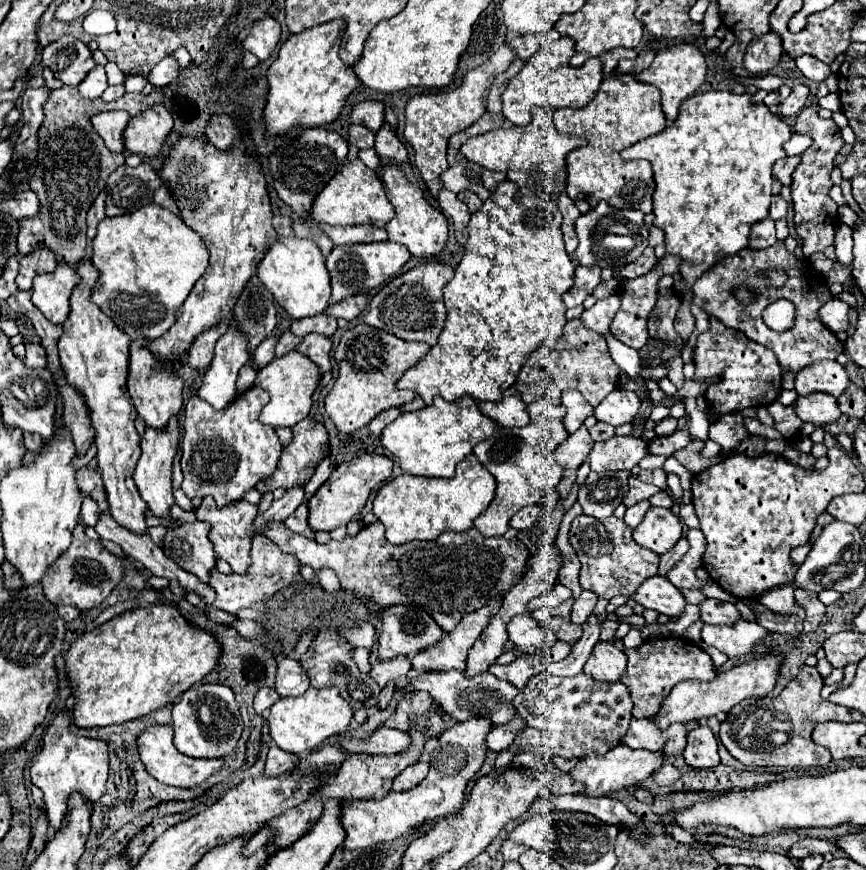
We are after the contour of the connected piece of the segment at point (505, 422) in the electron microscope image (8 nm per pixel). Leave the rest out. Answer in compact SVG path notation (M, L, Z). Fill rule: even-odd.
M514 388L504 390L504 396L500 402L476 402L480 412L484 416L488 416L490 420L494 420L498 426L524 426L528 424L528 410L526 404L520 400L520 396L516 396Z

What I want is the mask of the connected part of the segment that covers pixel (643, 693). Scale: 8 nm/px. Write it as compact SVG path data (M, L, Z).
M680 636L646 640L642 646L634 650L624 650L624 652L628 656L628 668L620 676L620 682L630 690L630 696L634 702L634 708L632 708L634 718L656 716L662 706L662 700L668 696L674 684L682 680L712 680L716 676L710 656L694 642Z

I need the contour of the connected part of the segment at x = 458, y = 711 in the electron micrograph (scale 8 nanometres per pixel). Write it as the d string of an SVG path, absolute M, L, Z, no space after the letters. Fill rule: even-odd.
M448 670L448 672L422 672L414 682L412 688L428 692L448 714L452 714L452 718L456 718L458 722L468 720L468 718L476 718L476 716L484 716L490 718L494 726L498 724L506 724L516 716L516 708L512 704L512 700L516 698L516 694L520 692L516 686L512 686L506 680L498 680L494 674L484 672L484 674L476 674L476 676L464 676L462 670Z

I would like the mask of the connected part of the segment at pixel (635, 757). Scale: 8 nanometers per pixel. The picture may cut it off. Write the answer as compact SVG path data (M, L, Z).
M618 744L616 748L608 750L604 756L590 754L586 758L582 758L570 770L570 776L574 780L580 780L580 782L586 784L586 788L588 788L586 796L608 796L608 794L614 794L620 788L628 788L628 786L634 786L634 784L646 780L652 772L656 772L662 766L662 760L664 760L664 752L632 750L626 744Z

